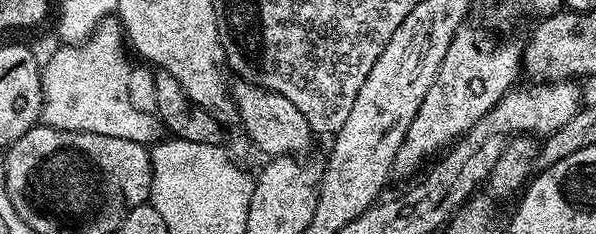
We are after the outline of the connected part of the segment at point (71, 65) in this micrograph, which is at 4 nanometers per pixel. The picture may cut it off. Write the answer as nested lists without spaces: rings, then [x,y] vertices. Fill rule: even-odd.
[[[115,17],[100,20],[94,34],[83,42],[59,45],[41,67],[42,122],[62,131],[101,133],[144,145],[160,142],[165,128],[158,114],[137,109],[137,105],[129,101],[127,78],[131,67],[127,55],[123,24]]]

